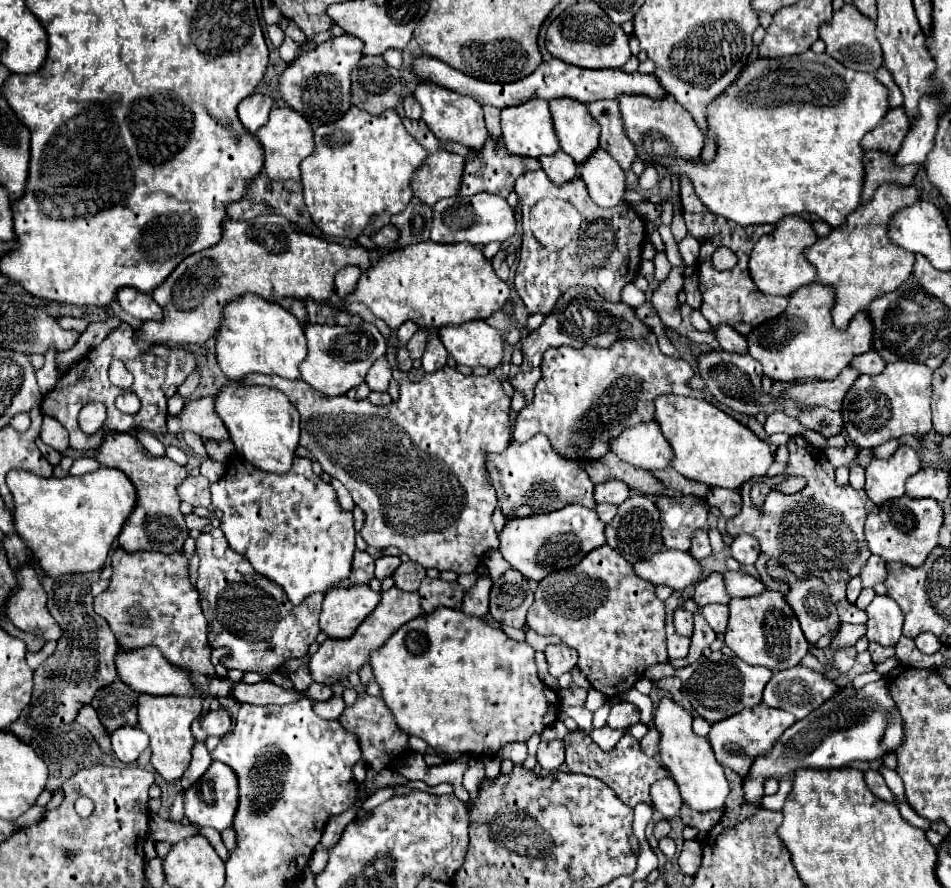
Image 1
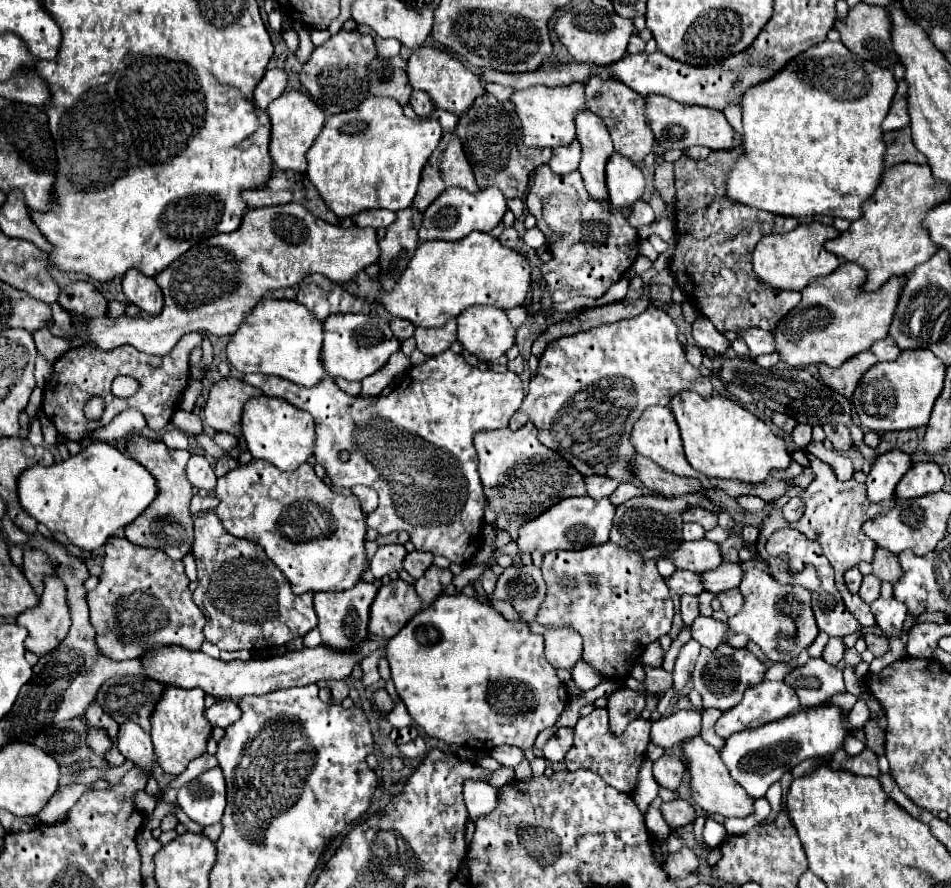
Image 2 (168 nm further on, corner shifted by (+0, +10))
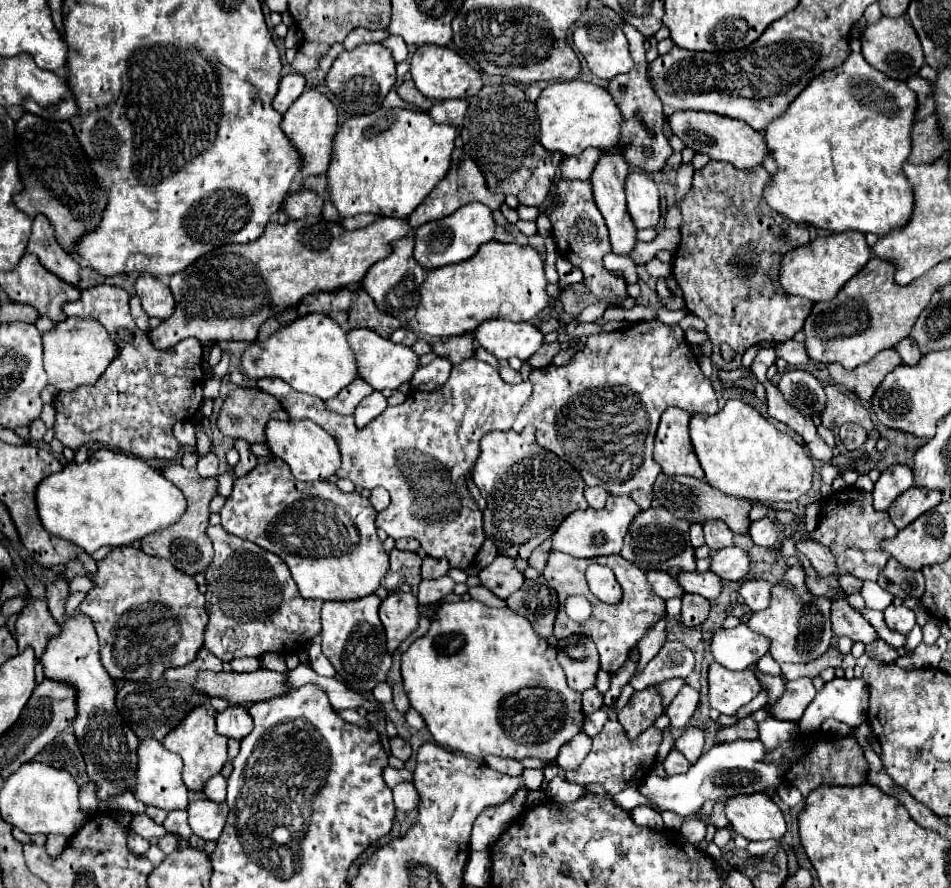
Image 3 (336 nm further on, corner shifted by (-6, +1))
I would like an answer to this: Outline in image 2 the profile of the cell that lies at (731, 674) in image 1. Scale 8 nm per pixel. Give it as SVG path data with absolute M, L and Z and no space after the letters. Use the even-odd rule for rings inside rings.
M721 646L719 650L709 650L703 648L699 652L699 658L695 662L693 670L693 688L703 696L703 706L705 708L719 708L721 712L737 706L749 686L755 686L763 680L765 676L765 666L763 662L749 650L741 648L731 648L731 646Z

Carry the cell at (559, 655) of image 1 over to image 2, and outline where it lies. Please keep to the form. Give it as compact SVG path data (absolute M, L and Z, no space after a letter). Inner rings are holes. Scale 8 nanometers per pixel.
M555 628L545 632L545 656L553 668L571 672L581 660L583 640L573 628Z

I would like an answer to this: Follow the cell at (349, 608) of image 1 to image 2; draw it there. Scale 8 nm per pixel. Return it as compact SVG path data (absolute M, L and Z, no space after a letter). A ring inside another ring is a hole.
M359 582L351 590L343 592L315 592L313 596L313 606L319 618L319 630L323 644L333 648L333 650L343 650L343 652L357 652L361 650L363 642L369 638L367 626L369 626L369 608L371 602L377 594L377 586L369 582Z

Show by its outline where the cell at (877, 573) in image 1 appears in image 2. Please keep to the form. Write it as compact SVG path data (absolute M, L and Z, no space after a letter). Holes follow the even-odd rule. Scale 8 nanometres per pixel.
M877 548L875 558L873 558L873 576L895 584L901 578L901 574L903 574L903 570L899 564L899 558L885 548Z

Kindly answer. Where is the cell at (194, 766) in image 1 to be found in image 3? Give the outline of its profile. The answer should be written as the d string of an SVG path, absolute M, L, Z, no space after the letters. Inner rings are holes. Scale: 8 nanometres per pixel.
M215 775L213 779L209 779L205 785L205 789L201 791L207 799L213 801L225 801L225 777L223 775Z

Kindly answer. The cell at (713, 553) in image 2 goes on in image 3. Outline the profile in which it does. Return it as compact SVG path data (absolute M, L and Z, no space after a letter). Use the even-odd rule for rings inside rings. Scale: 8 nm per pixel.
M727 547L711 553L711 571L723 581L741 581L749 569L747 551L739 547Z

